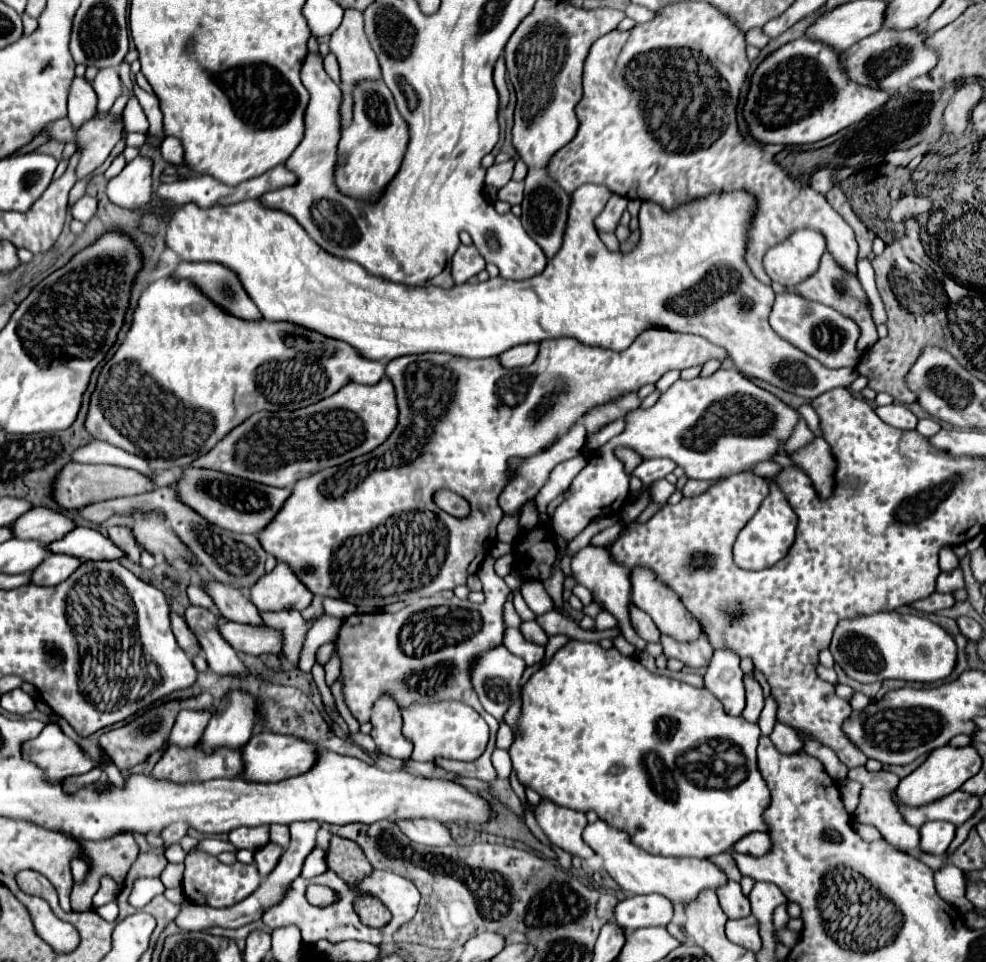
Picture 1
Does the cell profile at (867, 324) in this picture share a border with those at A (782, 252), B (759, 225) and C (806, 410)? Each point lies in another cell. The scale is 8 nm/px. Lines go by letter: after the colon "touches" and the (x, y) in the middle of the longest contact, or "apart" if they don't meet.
A: touches (811, 274)
B: touches (838, 263)
C: apart

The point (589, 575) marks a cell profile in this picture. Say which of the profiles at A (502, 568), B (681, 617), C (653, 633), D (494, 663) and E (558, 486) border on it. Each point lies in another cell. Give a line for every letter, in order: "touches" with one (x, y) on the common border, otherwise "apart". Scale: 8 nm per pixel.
A: apart
B: touches (631, 586)
C: touches (634, 627)
D: apart
E: apart

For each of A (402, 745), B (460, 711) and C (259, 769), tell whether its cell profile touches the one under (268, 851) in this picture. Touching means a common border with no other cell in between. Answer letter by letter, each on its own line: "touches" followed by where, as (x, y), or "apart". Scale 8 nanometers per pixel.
A: apart
B: apart
C: apart

